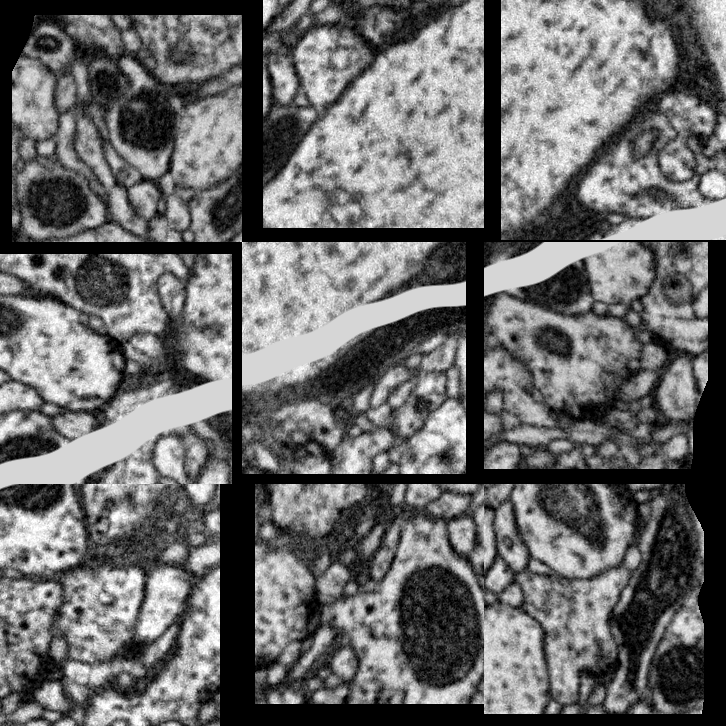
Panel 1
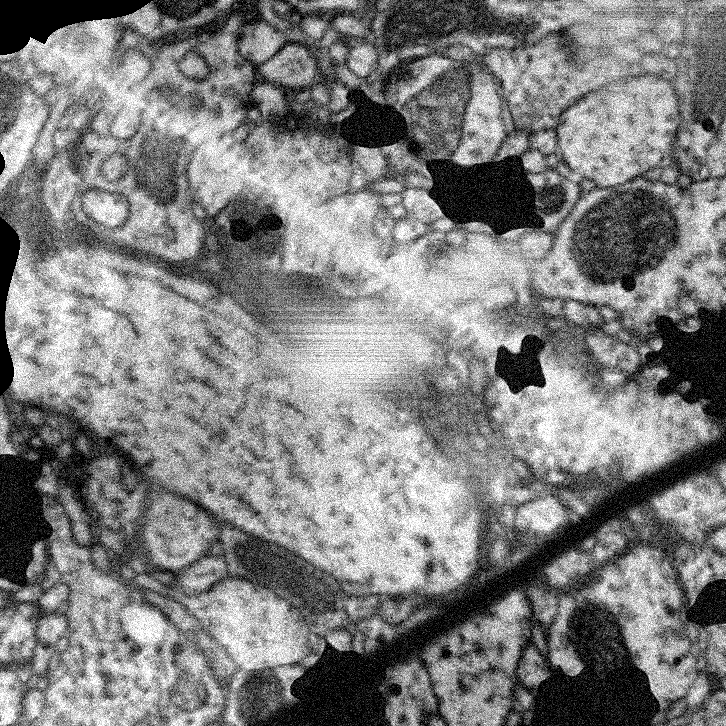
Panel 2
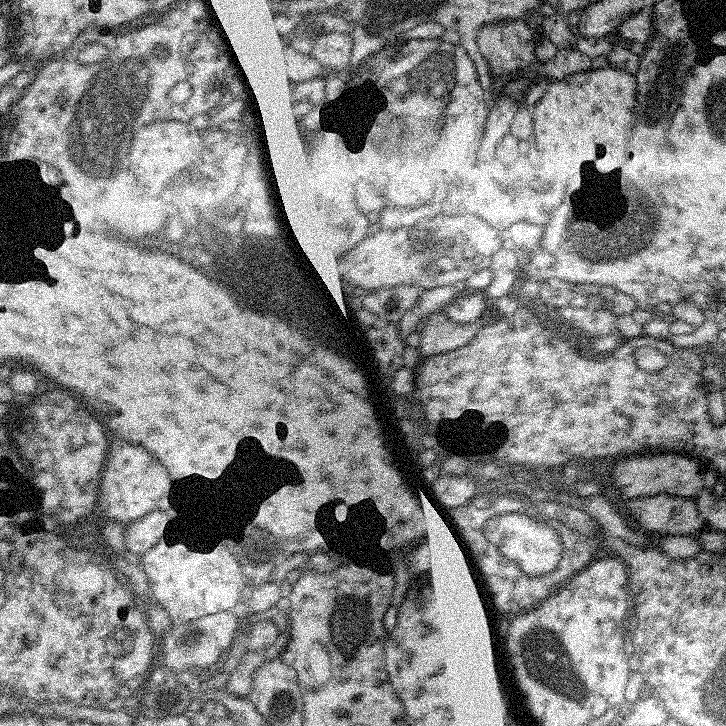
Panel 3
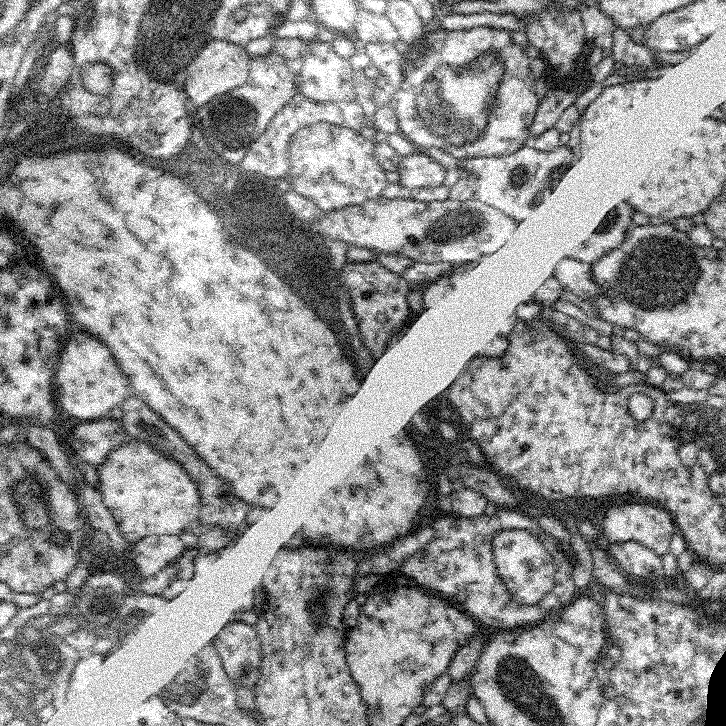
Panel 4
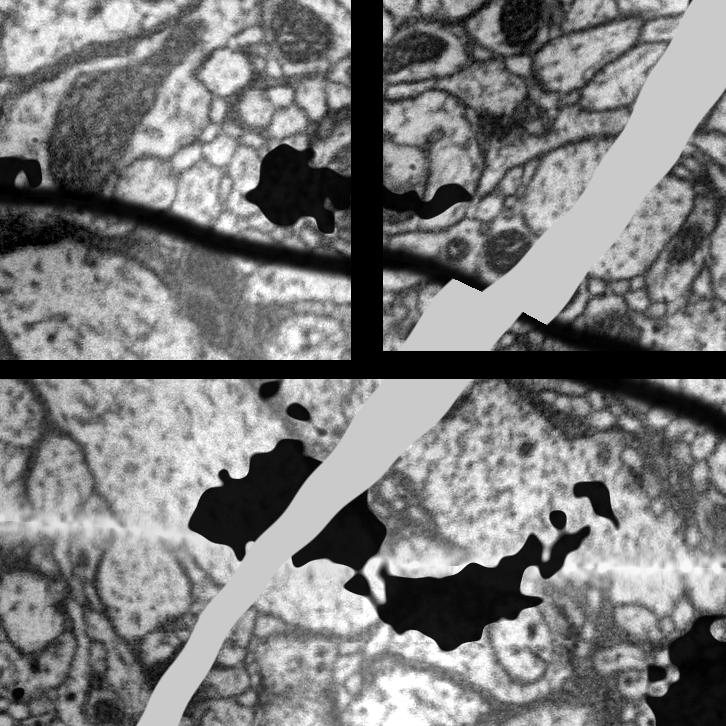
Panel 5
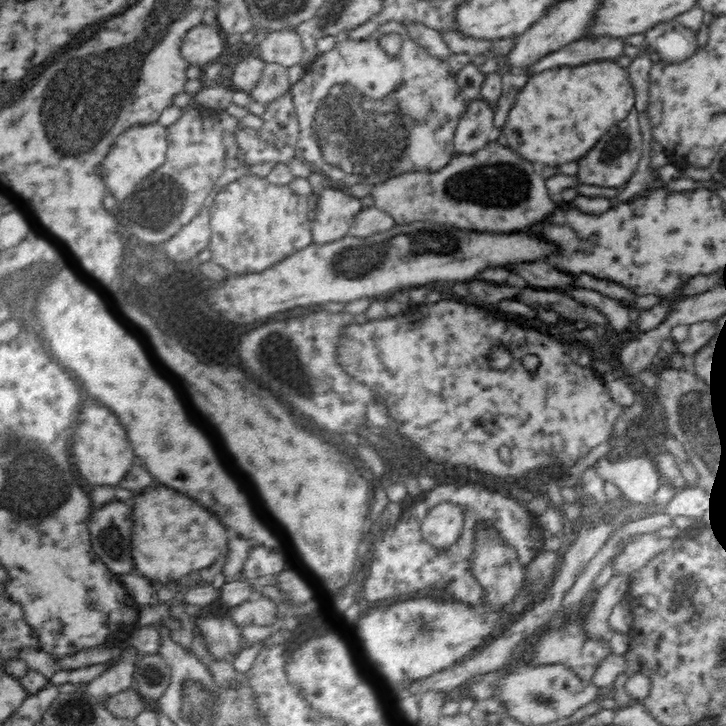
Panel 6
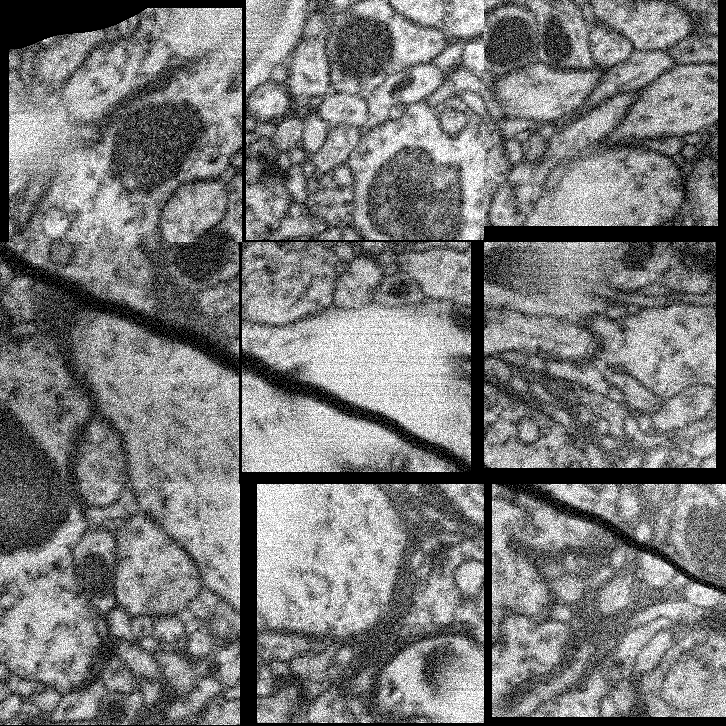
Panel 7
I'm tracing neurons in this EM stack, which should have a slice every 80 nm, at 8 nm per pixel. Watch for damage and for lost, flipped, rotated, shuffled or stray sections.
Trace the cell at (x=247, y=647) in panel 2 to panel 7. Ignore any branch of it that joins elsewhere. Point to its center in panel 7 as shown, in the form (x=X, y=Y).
(x=154, y=578)

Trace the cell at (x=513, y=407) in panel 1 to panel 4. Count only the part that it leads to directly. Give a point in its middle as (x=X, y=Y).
(x=333, y=168)

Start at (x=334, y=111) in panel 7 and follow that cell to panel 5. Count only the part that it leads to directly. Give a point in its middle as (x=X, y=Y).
(x=311, y=94)

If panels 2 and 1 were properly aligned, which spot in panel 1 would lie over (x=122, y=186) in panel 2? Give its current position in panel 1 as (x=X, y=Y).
(x=658, y=162)

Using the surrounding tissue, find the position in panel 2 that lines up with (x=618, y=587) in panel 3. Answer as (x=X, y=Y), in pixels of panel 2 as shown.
(x=666, y=578)

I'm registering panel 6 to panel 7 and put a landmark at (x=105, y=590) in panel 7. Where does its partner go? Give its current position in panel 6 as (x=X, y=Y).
(x=126, y=560)

